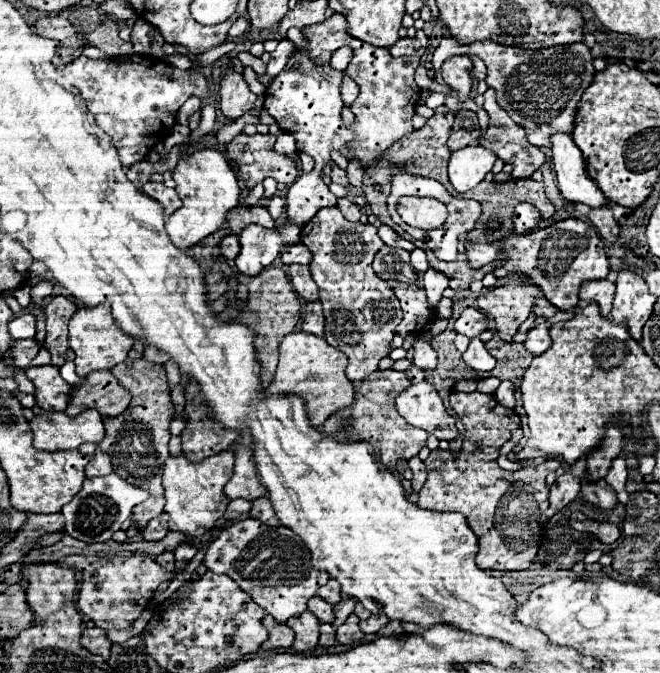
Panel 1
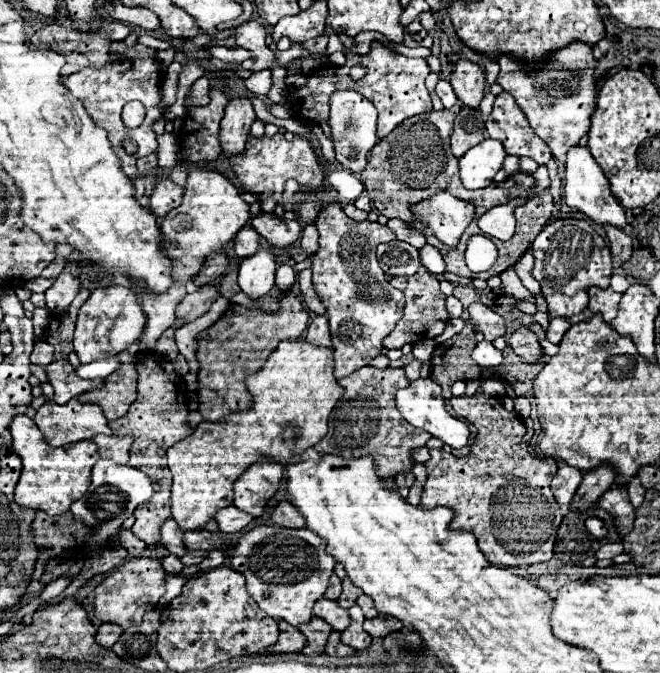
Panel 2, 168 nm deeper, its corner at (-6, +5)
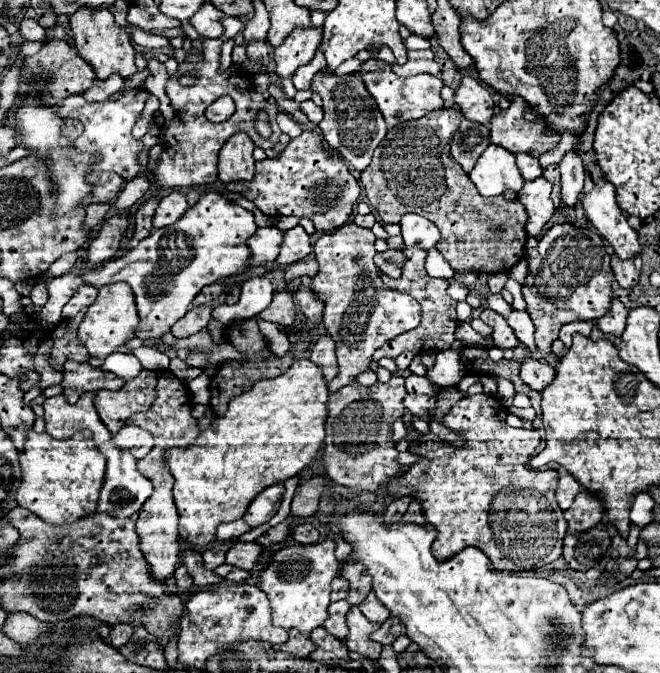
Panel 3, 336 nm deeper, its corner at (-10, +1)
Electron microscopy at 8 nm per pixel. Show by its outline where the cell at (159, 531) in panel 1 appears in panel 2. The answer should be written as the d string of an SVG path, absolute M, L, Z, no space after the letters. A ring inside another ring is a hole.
M167 519L161 527L161 543L169 549L169 553L173 553L175 557L183 557L185 555L185 543L183 543L183 531L179 529L179 525L175 525L173 519Z

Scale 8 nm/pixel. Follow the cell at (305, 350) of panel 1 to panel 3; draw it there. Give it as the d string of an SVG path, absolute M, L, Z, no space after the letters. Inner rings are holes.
M297 359L283 375L257 381L247 393L231 401L223 417L215 417L213 423L199 433L197 441L187 449L169 449L167 465L175 477L173 499L179 511L179 535L197 547L205 547L215 541L215 529L221 521L235 521L243 517L253 497L267 485L285 481L305 469L325 439L325 419L329 387L323 381L323 369L309 359Z

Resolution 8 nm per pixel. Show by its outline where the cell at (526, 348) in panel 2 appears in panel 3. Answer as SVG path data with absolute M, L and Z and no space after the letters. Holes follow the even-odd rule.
M527 357L521 363L521 379L537 391L543 391L543 387L547 387L547 383L551 383L555 377L555 369L549 363L541 363L535 357Z

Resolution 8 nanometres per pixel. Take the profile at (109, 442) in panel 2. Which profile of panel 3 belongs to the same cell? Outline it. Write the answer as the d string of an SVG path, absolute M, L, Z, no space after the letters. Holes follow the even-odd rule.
M125 425L117 435L113 435L111 441L121 449L131 451L131 455L135 459L145 457L153 449L151 433L147 433L147 431L139 429L139 427L133 427L133 425Z

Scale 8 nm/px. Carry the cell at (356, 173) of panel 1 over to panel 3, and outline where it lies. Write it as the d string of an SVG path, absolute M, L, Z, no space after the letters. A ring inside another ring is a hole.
M329 69L327 73L329 75L323 75L319 71L311 83L311 89L317 91L323 99L325 117L319 123L319 127L323 131L325 141L331 145L331 149L335 149L339 157L345 163L349 163L353 169L363 171L371 163L373 151L385 139L385 133L387 133L385 121L379 109L375 109L375 103L371 101L371 97L367 97L367 89L363 89L363 81L359 77L353 77L353 75L333 77L333 71Z

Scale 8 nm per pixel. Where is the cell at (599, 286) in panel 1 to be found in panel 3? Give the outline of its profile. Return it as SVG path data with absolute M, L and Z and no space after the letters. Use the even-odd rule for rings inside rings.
M613 299L611 301L611 307L609 307L609 311L601 317L601 319L597 319L597 327L605 333L605 335L621 335L623 333L623 329L625 329L625 319L627 319L627 309L625 309L625 305L619 301L619 299Z

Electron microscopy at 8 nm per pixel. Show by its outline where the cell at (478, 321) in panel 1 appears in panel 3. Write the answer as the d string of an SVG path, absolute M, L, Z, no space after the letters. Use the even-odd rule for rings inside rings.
M485 309L485 311L481 313L481 319L493 329L491 337L493 337L495 347L507 349L507 347L515 347L515 345L517 345L517 339L515 339L513 329L507 325L507 321L505 321L499 313L495 313L495 311L491 311L491 309Z

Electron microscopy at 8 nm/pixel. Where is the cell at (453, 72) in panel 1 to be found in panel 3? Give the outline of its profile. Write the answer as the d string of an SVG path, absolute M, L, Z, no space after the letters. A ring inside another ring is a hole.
M465 75L461 79L459 89L455 91L455 103L461 109L461 113L477 123L489 123L493 117L493 99L487 87L483 87L481 81Z

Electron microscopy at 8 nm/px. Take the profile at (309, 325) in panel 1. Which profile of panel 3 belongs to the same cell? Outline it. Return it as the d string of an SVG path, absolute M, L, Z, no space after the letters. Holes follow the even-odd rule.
M321 335L311 351L311 361L323 367L325 381L331 381L337 373L337 357L335 357L335 343L329 335Z

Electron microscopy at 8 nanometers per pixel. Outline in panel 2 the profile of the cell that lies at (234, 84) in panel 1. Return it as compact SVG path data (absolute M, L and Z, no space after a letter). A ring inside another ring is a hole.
M239 97L239 99L229 101L229 105L225 109L225 117L221 121L221 131L219 131L219 141L221 141L221 149L223 149L225 157L243 153L251 123L255 119L257 117L255 117L255 111L253 111L249 99Z

